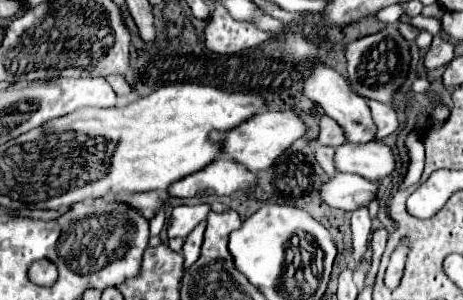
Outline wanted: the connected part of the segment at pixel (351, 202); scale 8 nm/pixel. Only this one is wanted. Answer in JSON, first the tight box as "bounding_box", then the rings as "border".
{"bounding_box":[320,174,378,210],"border":[[[336,174],[320,188],[320,198],[330,208],[356,210],[378,196],[378,182],[360,178],[356,174]]]}

